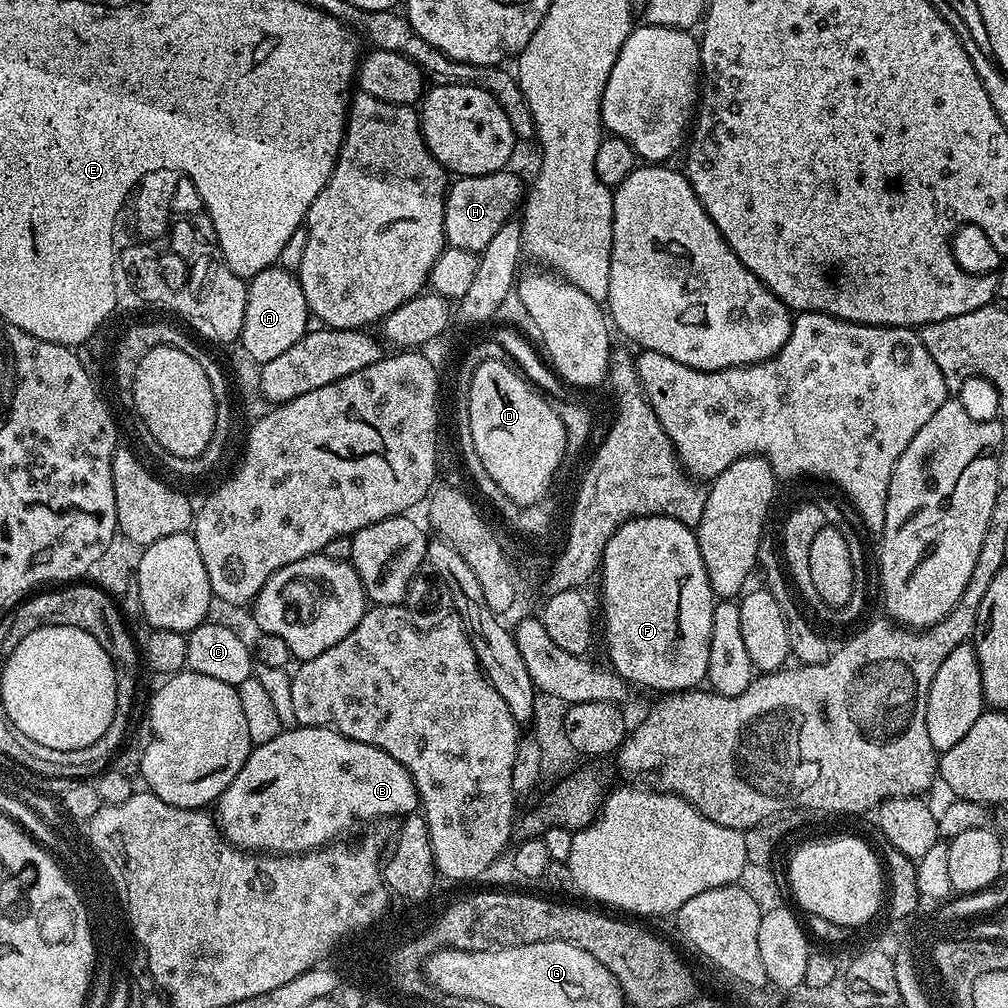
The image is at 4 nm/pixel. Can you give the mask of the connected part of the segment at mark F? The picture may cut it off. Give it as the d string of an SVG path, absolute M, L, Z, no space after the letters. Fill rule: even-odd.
M637 516L635 520L626 521L620 529L610 538L610 542L604 547L604 559L602 561L602 576L604 572L604 640L608 643L608 660L614 671L629 685L641 684L644 688L653 688L656 694L670 692L686 692L695 689L705 683L708 675L708 663L710 662L710 626L714 622L714 606L717 601L706 568L702 562L702 554L698 550L698 542L693 529L687 528L682 522L678 522L669 516Z

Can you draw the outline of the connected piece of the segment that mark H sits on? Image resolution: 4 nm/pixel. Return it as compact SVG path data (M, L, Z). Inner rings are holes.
M501 170L482 174L481 176L462 176L451 181L444 198L444 238L447 247L458 250L470 250L479 254L490 243L490 238L502 230L507 220L513 219L526 196L526 184L512 173L512 170Z

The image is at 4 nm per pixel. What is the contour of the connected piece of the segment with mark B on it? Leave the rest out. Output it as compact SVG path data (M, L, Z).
M297 726L253 747L234 782L220 796L218 807L218 822L224 836L237 847L262 854L307 854L325 847L355 820L372 820L375 816L404 818L415 813L421 802L420 791L406 766L398 758L390 758L386 750L346 738L332 728Z

